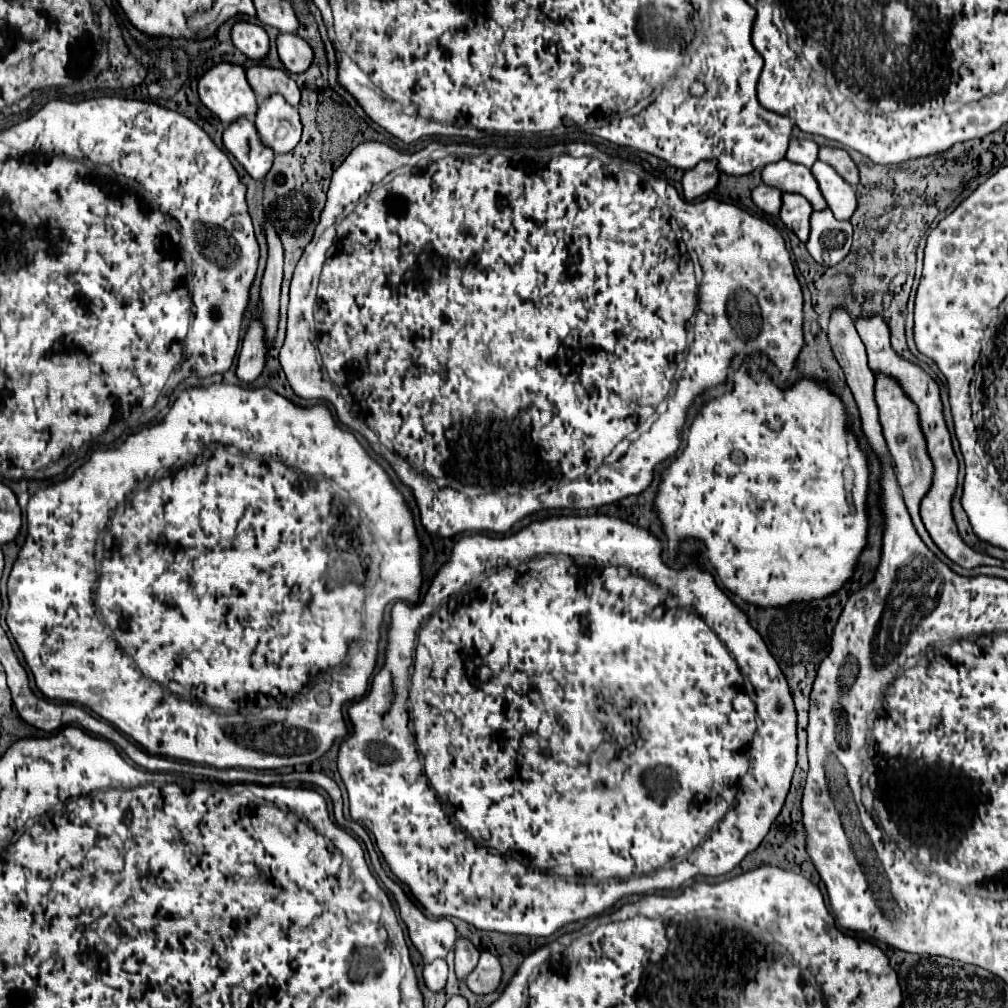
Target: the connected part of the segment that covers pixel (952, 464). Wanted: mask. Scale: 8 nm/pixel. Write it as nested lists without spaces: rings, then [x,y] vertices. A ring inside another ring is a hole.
[[[863,316],[855,322],[855,328],[859,332],[859,338],[863,340],[865,348],[867,348],[867,358],[869,358],[869,368],[873,372],[885,372],[893,378],[897,378],[897,382],[901,384],[901,388],[905,390],[905,394],[917,404],[919,408],[919,418],[921,418],[921,428],[923,434],[927,438],[927,450],[931,454],[931,460],[935,464],[935,478],[933,478],[933,486],[927,492],[927,496],[921,502],[921,518],[923,524],[927,528],[929,536],[933,538],[933,542],[937,544],[937,548],[957,566],[961,568],[977,568],[977,566],[999,566],[999,568],[1007,568],[1005,562],[991,558],[987,554],[979,554],[973,548],[969,548],[963,538],[957,532],[957,524],[953,518],[953,494],[957,488],[957,476],[959,476],[959,462],[957,456],[953,452],[953,444],[951,444],[951,434],[947,430],[945,424],[945,416],[943,416],[943,404],[941,404],[941,394],[939,394],[939,386],[935,384],[935,380],[917,364],[901,358],[893,348],[891,348],[891,332],[889,332],[889,322],[881,316]]]

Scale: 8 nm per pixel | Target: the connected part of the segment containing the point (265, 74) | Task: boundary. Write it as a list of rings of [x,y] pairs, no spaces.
[[[249,66],[247,80],[259,100],[277,92],[277,94],[285,96],[285,100],[289,104],[293,104],[293,106],[299,104],[299,88],[285,70],[269,68],[269,66]]]

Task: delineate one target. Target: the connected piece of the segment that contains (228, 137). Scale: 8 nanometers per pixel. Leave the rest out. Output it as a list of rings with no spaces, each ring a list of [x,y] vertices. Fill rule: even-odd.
[[[239,118],[227,126],[223,132],[223,144],[249,172],[249,176],[253,176],[255,180],[265,178],[275,154],[271,152],[271,148],[261,144],[259,132],[249,118]]]

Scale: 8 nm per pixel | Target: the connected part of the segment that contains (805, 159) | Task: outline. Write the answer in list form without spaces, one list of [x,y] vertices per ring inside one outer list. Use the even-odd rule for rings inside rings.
[[[791,138],[785,158],[789,162],[797,162],[797,164],[803,164],[803,166],[811,168],[815,164],[815,160],[817,160],[817,150],[819,150],[819,146],[813,140]]]

